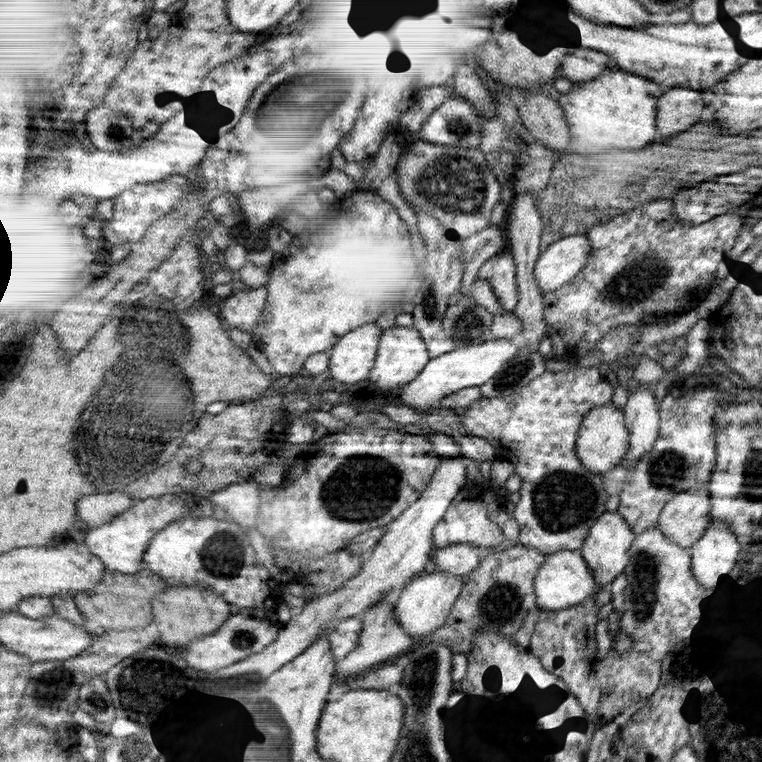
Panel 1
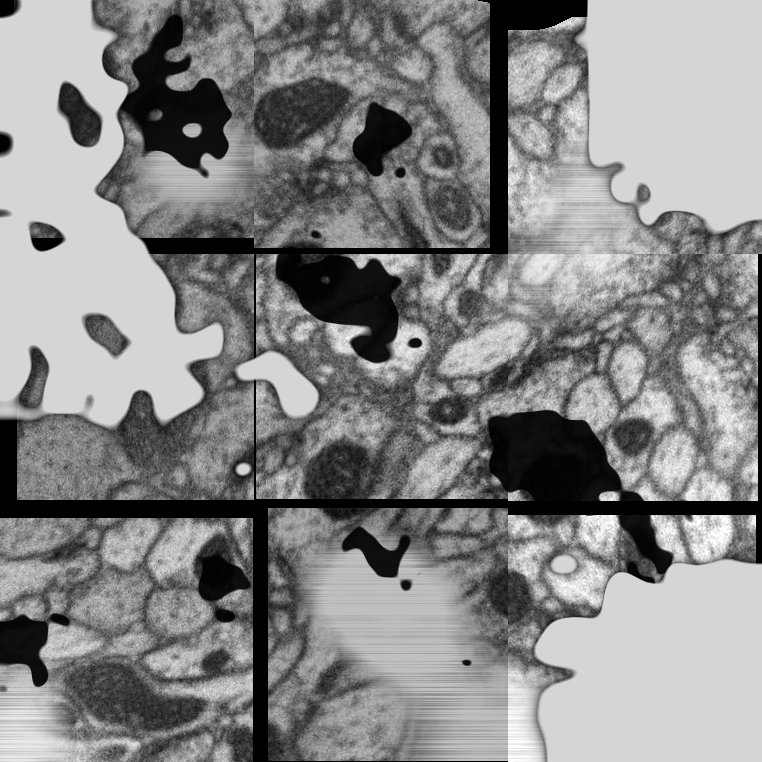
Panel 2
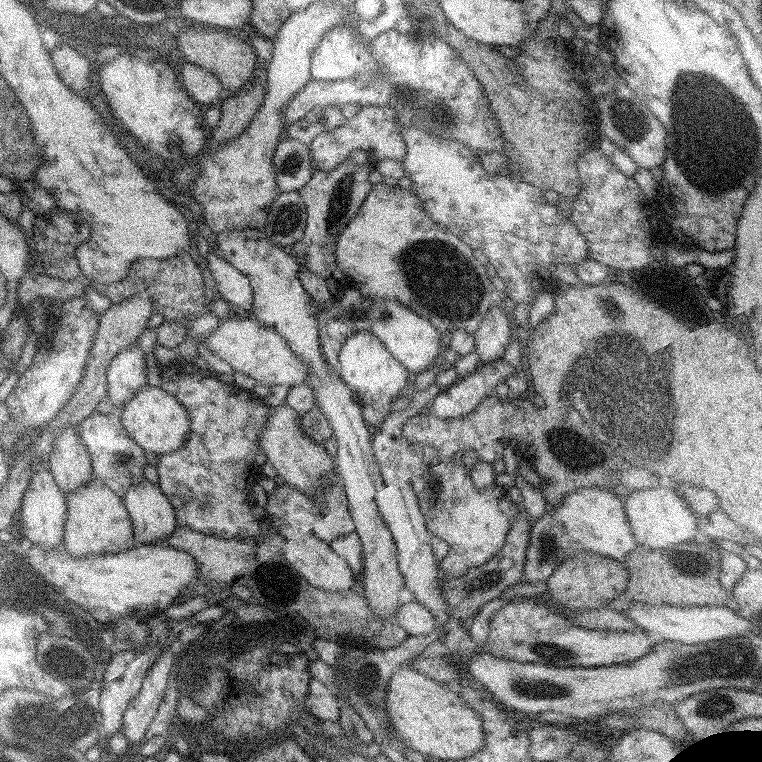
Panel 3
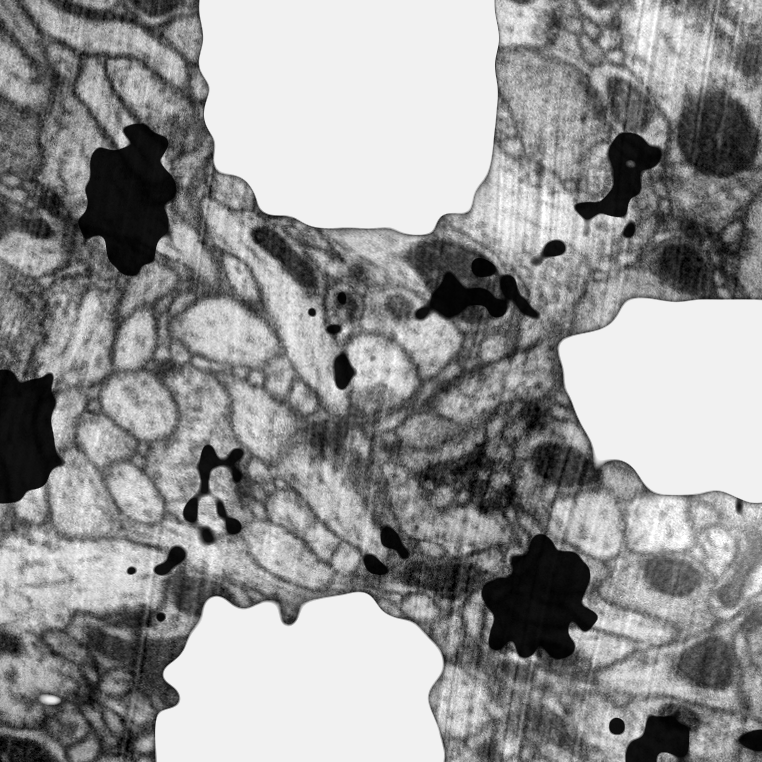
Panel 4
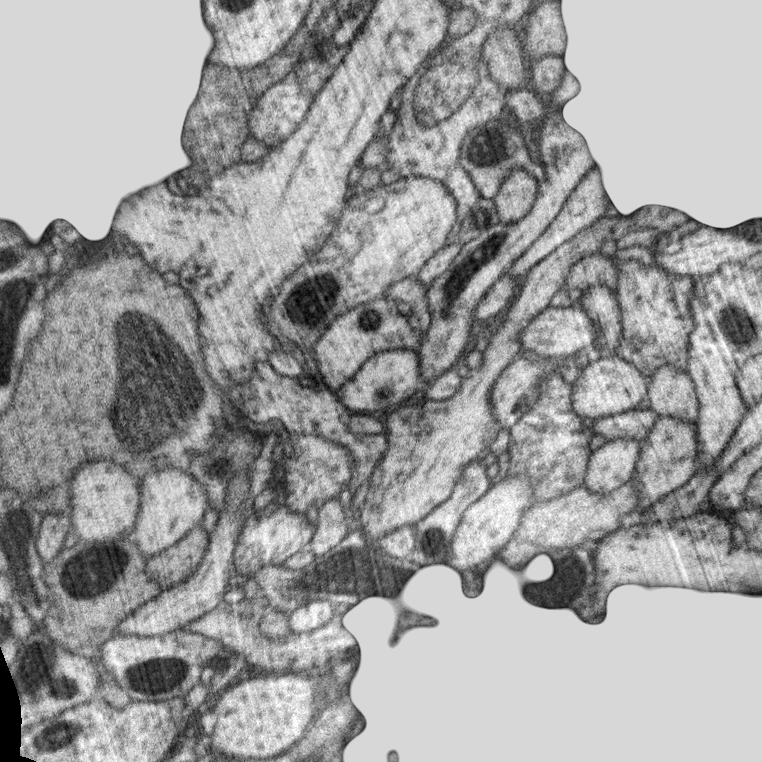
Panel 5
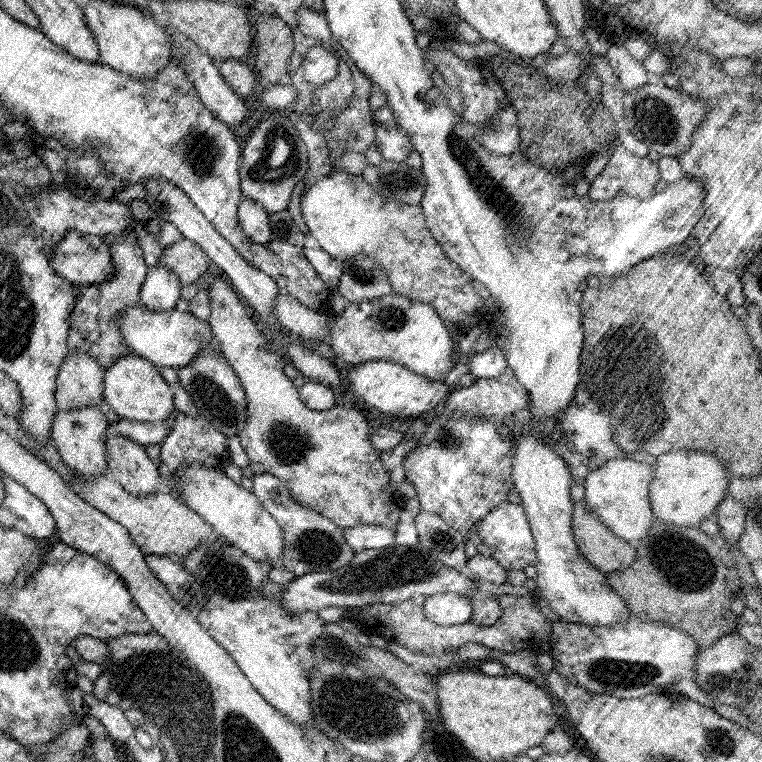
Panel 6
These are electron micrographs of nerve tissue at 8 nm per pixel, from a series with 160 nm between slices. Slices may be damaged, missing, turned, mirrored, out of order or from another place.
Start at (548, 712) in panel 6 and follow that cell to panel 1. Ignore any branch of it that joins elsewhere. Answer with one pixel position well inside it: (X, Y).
(357, 733)

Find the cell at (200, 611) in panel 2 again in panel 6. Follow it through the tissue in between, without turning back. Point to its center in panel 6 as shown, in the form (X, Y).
(596, 543)

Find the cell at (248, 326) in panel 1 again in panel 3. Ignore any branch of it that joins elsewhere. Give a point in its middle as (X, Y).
(496, 329)

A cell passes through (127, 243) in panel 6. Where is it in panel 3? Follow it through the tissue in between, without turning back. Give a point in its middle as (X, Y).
(62, 357)

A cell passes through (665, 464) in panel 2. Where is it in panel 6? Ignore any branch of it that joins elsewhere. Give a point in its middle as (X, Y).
(80, 382)

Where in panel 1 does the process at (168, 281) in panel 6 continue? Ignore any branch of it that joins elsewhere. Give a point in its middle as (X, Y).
(641, 414)

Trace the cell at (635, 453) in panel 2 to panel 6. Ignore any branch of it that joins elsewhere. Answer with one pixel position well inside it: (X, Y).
(146, 434)

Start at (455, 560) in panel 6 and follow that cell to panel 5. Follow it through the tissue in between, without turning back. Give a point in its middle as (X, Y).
(333, 525)

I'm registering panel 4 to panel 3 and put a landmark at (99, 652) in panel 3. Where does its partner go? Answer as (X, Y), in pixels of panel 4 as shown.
(101, 644)

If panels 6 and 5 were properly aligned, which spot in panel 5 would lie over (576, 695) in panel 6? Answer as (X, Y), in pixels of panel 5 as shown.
(176, 701)

